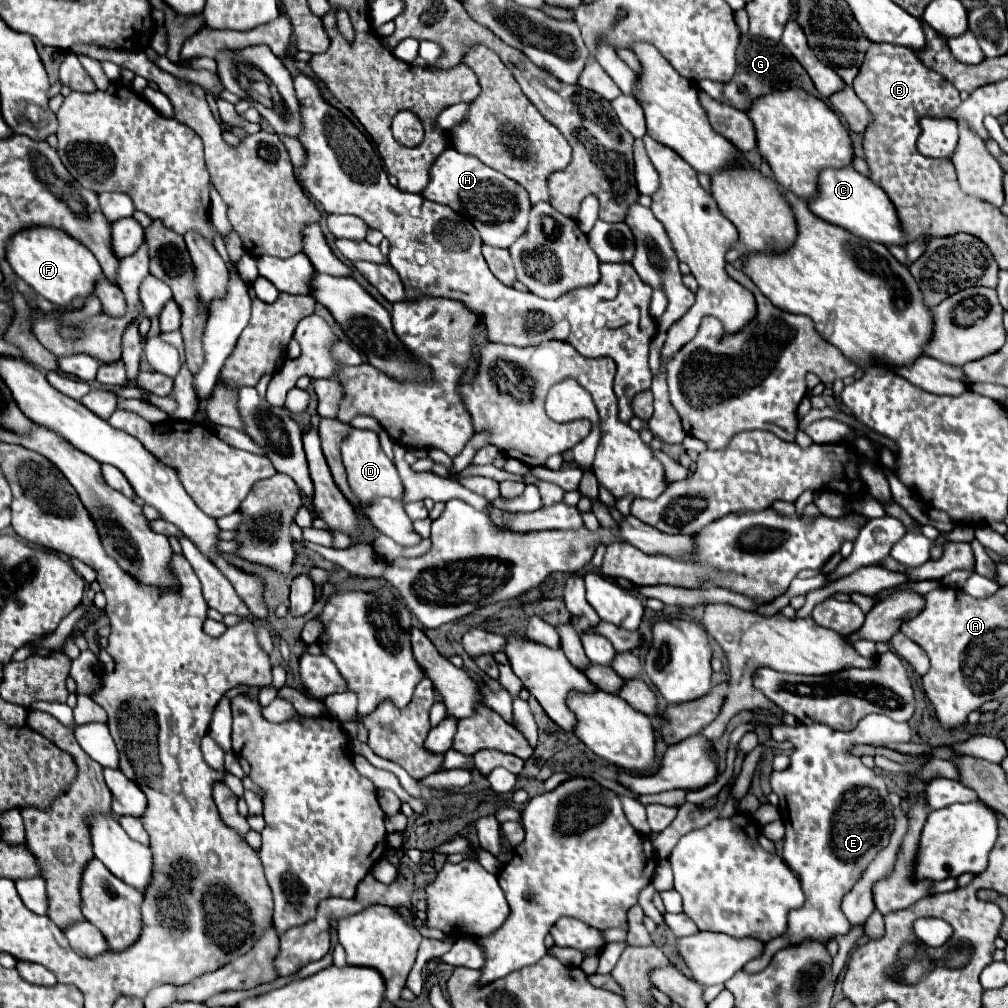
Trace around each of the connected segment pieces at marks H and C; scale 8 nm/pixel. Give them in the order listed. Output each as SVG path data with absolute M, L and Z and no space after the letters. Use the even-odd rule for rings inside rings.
M447 148L435 160L431 168L431 182L421 196L439 204L447 204L455 212L467 216L479 230L483 242L489 246L509 248L515 240L519 240L519 236L523 236L529 224L531 202L527 192L505 174L485 166L473 156L459 154L453 148Z
M851 166L843 170L823 170L819 176L819 196L809 202L809 208L819 218L829 220L831 224L839 224L841 228L847 228L851 234L863 240L879 242L885 246L907 246L907 234L903 230L901 220L897 218L895 204L891 204L891 198L887 198L883 188L871 182L871 178L859 174Z

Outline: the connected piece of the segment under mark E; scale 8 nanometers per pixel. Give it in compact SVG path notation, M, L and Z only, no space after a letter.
M867 714L859 722L859 726L851 732L837 732L837 730L827 728L825 724L811 724L811 726L797 724L795 728L773 726L772 738L793 742L793 748L803 754L803 766L809 766L809 774L803 774L803 778L791 778L791 764L789 768L779 770L779 772L775 770L771 774L771 788L779 796L781 818L787 826L783 860L799 876L801 888L805 892L805 904L789 912L787 932L789 932L791 944L799 944L805 938L825 942L827 938L833 938L837 934L847 934L847 930L851 928L851 924L847 924L841 912L841 900L857 884L859 876L863 876L865 868L871 864L877 852L889 844L889 836L895 828L895 814L889 802L889 790L887 790L885 780L879 774L871 772L867 766L863 766L859 756L851 754L851 748L891 742L906 743L911 739L911 728L907 722L897 724L883 714Z

